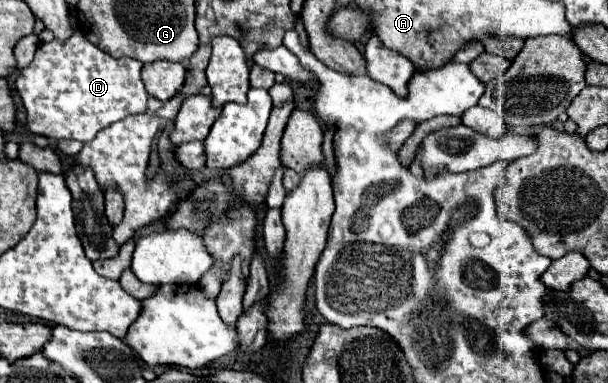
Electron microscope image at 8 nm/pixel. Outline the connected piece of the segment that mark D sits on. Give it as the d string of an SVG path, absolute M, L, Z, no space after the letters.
M74 33L64 43L60 43L58 39L50 43L40 43L30 67L22 69L20 77L16 79L16 89L26 107L28 129L36 135L44 135L54 141L58 139L78 139L82 143L92 141L98 135L98 131L112 125L114 121L120 121L126 115L136 115L146 111L148 93L140 79L140 71L142 71L140 61L126 57L114 59L108 53L100 51L96 45L92 45L82 33Z

